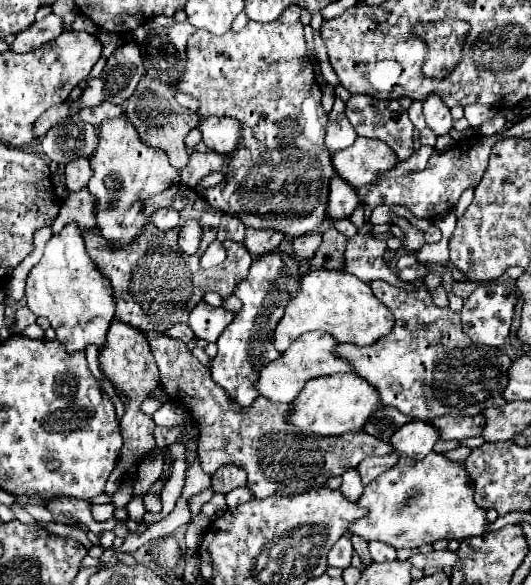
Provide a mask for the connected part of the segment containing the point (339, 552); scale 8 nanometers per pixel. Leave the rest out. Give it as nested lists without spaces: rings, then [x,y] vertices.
[[[343,535],[329,551],[329,565],[339,567],[339,569],[347,569],[351,565],[351,557],[353,557],[351,541],[347,535]]]

